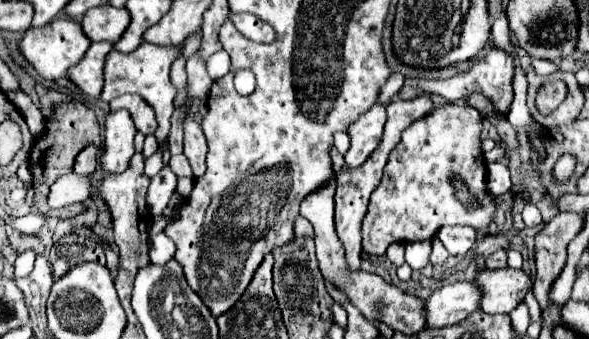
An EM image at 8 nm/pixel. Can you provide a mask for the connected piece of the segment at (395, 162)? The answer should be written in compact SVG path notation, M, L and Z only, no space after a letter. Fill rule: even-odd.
M448 104L422 116L420 120L416 120L402 132L400 144L390 152L382 182L370 196L368 214L362 224L362 250L364 252L384 254L392 242L414 242L414 240L432 238L446 224L468 224L476 230L488 228L488 224L492 222L496 214L498 204L496 204L496 196L492 196L486 188L486 162L484 162L484 152L480 148L482 120L484 118L476 108ZM450 174L460 174L468 182L468 186L474 186L474 194L480 198L480 208L466 210L456 200L454 190L448 184Z

